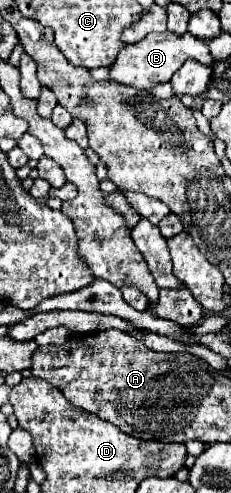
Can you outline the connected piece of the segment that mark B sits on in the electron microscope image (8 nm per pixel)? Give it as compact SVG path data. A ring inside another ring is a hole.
M170 31L150 33L138 43L124 45L124 49L118 53L116 61L110 67L110 79L116 83L124 83L124 85L132 85L132 87L150 91L154 85L158 85L162 81L170 81L172 75L178 71L178 67L182 67L182 63L190 57L198 59L200 63L212 63L208 45L202 43L202 39L192 37L190 33L184 33L184 35L176 35Z

